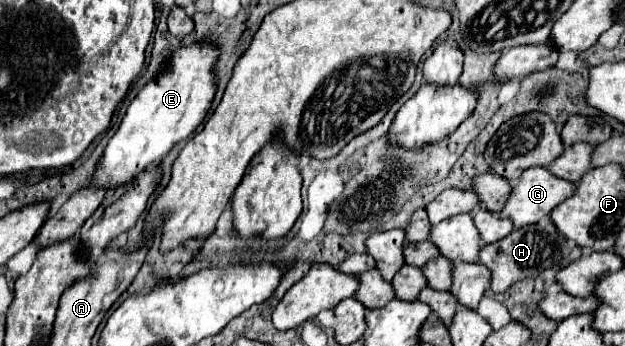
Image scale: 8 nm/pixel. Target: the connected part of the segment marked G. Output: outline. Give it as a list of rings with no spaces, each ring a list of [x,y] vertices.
[[[529,167],[521,177],[519,183],[513,187],[513,193],[507,201],[507,205],[503,207],[503,211],[499,213],[501,217],[509,217],[517,227],[523,225],[531,225],[537,223],[541,217],[549,215],[561,201],[565,201],[567,197],[573,195],[573,189],[577,189],[575,183],[571,181],[561,181],[559,177],[553,177],[553,173],[549,173],[547,167]]]

